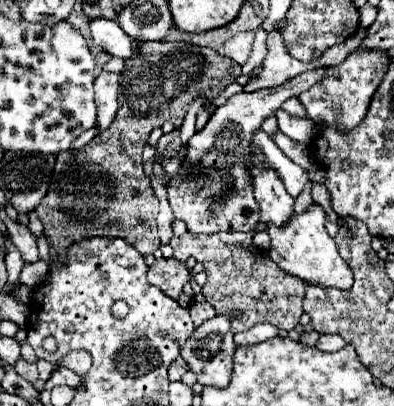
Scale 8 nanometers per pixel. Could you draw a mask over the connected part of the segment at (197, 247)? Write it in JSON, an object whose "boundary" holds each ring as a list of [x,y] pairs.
{"boundary":[[[258,222],[250,232],[218,232],[214,236],[194,236],[186,232],[170,240],[176,260],[186,262],[194,256],[204,264],[208,278],[202,286],[202,294],[206,302],[214,306],[216,314],[230,316],[234,332],[248,330],[258,322],[268,322],[280,330],[294,330],[304,314],[304,284],[300,280],[290,280],[290,276],[282,276],[270,256],[254,246],[254,234],[264,230],[266,224]]]}

